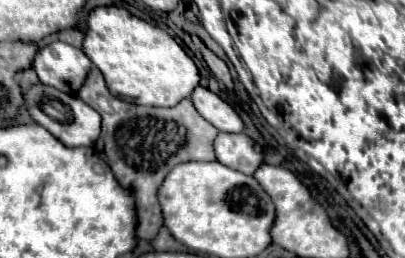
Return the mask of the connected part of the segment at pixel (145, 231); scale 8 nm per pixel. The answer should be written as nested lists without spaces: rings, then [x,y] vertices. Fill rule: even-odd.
[[[100,71],[90,73],[88,85],[84,85],[78,91],[78,97],[102,115],[100,139],[104,141],[106,163],[114,171],[120,185],[128,187],[136,193],[138,237],[142,241],[156,239],[156,235],[160,233],[160,229],[164,225],[164,219],[160,213],[160,203],[158,203],[160,181],[168,175],[168,169],[172,169],[172,165],[178,165],[184,161],[198,161],[198,159],[214,161],[216,155],[214,155],[212,145],[220,131],[214,125],[208,125],[208,121],[204,121],[196,113],[192,101],[188,101],[188,99],[182,101],[174,109],[140,107],[140,105],[134,105],[128,101],[120,101],[104,85],[104,75]]]

